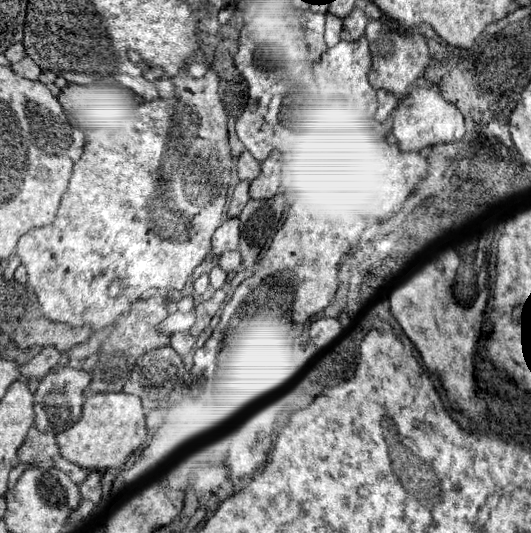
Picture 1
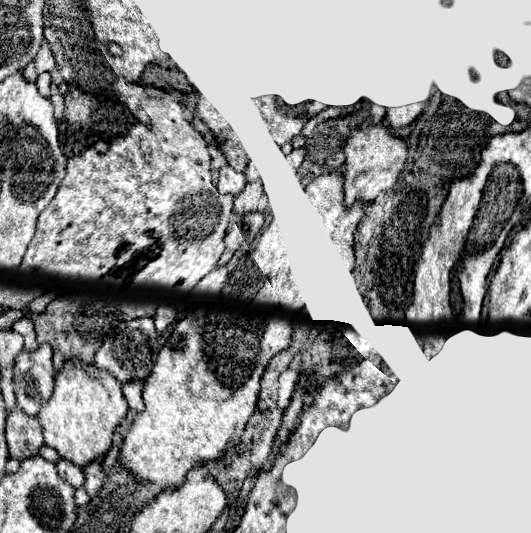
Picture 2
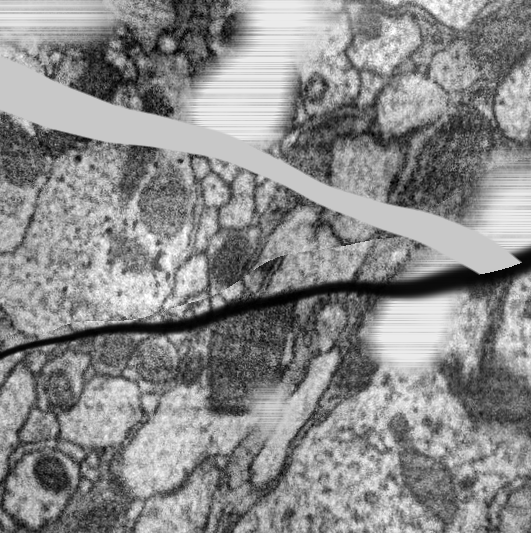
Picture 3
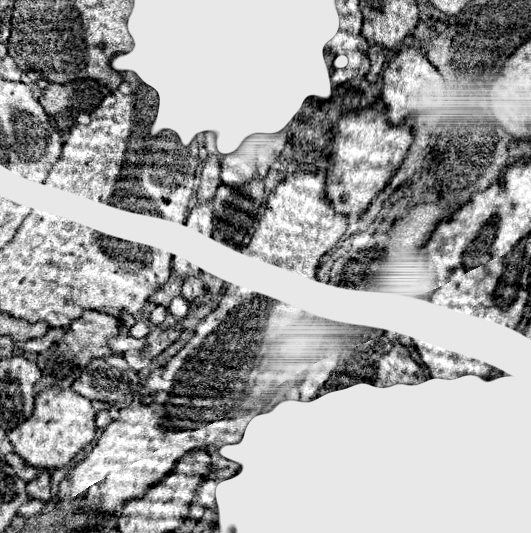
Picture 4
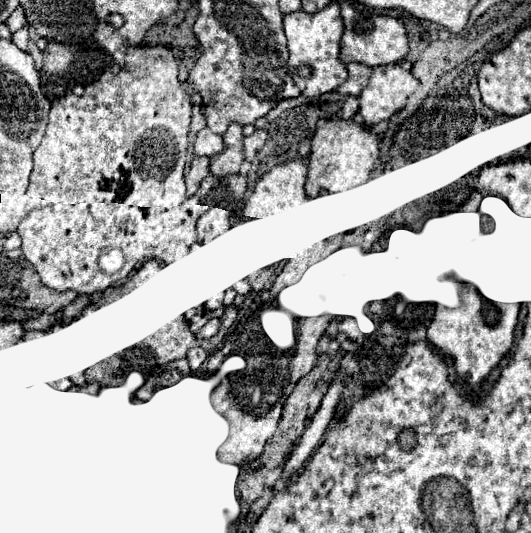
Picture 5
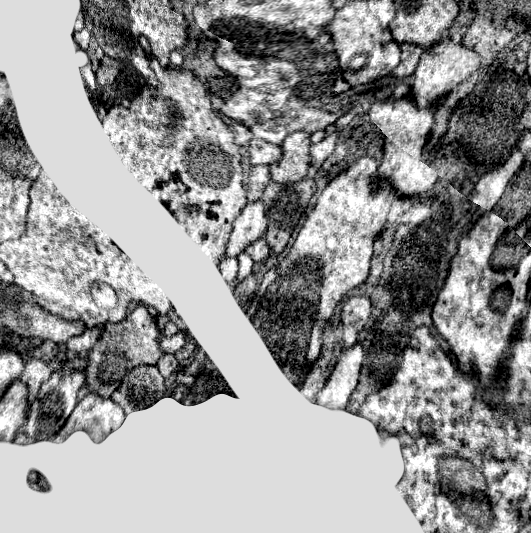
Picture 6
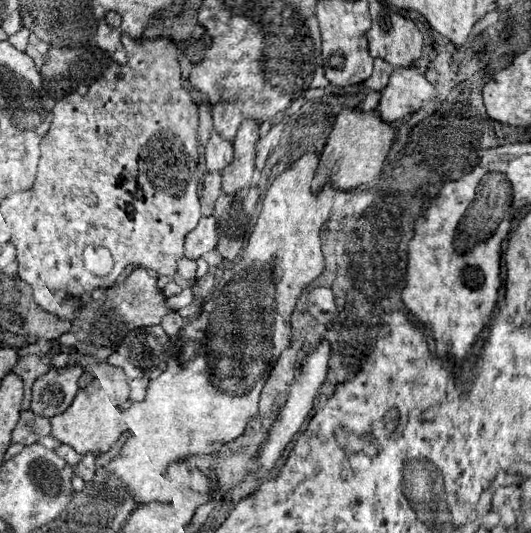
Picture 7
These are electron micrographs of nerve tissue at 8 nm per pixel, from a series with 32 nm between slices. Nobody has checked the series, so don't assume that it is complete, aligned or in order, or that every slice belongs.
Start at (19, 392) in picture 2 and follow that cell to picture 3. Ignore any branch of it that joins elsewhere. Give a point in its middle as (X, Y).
(60, 385)

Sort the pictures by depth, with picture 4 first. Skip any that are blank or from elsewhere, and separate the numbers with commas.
4, 1, 3, 6, 7, 5, 2

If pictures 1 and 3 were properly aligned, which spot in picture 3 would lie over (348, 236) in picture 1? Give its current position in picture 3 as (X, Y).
(363, 249)

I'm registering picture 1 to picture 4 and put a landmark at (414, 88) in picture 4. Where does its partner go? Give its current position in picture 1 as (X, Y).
(429, 121)

